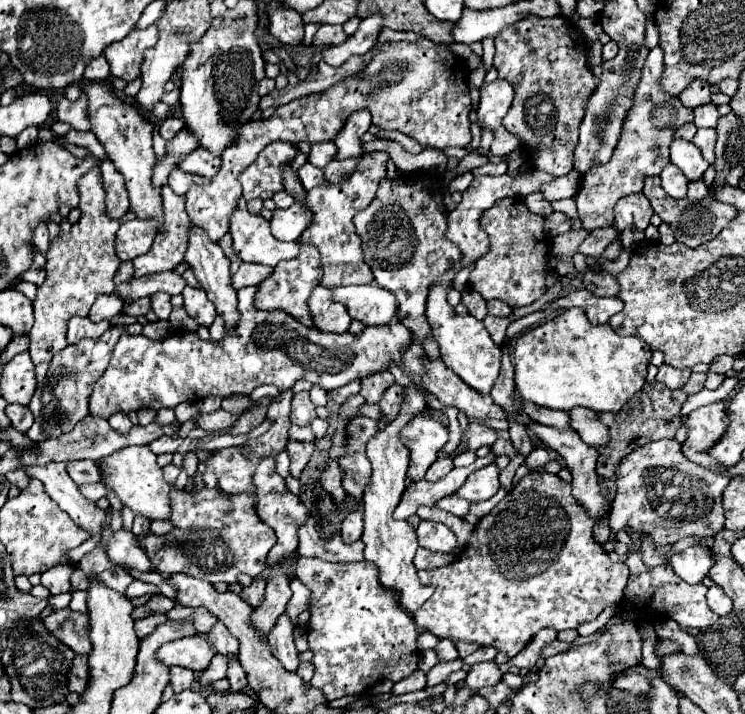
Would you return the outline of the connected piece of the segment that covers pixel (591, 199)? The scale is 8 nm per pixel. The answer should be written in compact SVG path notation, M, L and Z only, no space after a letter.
M651 49L643 69L643 79L639 83L639 89L635 91L635 107L629 111L623 123L621 139L617 143L615 155L611 157L611 163L587 171L583 187L575 197L579 217L585 229L613 225L615 203L631 193L641 193L645 177L659 175L659 171L669 163L669 143L673 141L677 127L693 121L693 109L687 109L679 99L673 99L663 91L661 73L663 73L663 51Z

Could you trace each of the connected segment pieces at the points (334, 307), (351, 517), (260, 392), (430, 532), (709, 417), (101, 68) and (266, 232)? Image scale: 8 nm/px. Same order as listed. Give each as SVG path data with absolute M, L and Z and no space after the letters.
M317 285L311 293L311 297L307 299L311 317L315 327L321 333L345 333L349 329L351 317L347 313L347 309L343 307L343 303L331 303L331 291Z
M349 511L343 525L341 525L343 543L355 543L357 539L361 539L361 533L363 533L363 513Z
M261 385L261 387L257 387L257 389L251 393L251 401L257 401L257 399L261 399L261 397L275 397L275 395L279 395L279 393L281 393L281 389L275 387L275 385Z
M421 521L417 531L417 541L421 547L429 549L429 551L441 551L441 553L449 553L453 547L457 547L457 537L455 533L445 527L443 523L433 523L433 521Z
M723 401L691 411L687 415L687 441L681 449L683 455L701 467L717 471L721 465L707 451L725 435L727 427L729 417Z
M103 55L94 59L85 68L83 78L90 82L105 81L110 76L110 67Z
M235 209L231 213L229 233L233 237L233 251L245 263L275 267L279 261L295 259L295 255L299 255L297 243L277 241L271 235L269 221L261 215L251 215L247 209Z

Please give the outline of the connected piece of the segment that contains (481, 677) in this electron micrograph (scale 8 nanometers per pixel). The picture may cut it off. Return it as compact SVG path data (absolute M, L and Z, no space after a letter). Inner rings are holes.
M483 661L483 663L477 663L471 667L471 671L465 679L465 687L479 691L481 687L499 683L501 677L503 677L503 671L499 669L499 665L495 661Z

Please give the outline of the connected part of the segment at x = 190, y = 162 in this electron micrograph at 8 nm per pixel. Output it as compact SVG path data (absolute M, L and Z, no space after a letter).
M199 147L195 149L191 155L187 155L187 159L183 159L183 163L179 165L179 169L187 171L187 173L197 173L197 175L203 175L207 179L211 179L213 175L217 175L221 167L221 157L219 155L213 155L209 153L207 149Z

